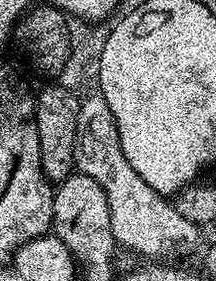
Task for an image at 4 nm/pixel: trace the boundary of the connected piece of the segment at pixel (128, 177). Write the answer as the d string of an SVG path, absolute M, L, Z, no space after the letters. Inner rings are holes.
M100 93L81 99L71 159L78 172L93 178L102 187L110 207L111 233L122 248L130 247L141 255L150 255L153 261L165 261L179 240L188 236L192 222L181 216L166 196L151 189L151 185L131 169L127 157L123 157L115 117L111 117L111 109L107 109L107 101Z

